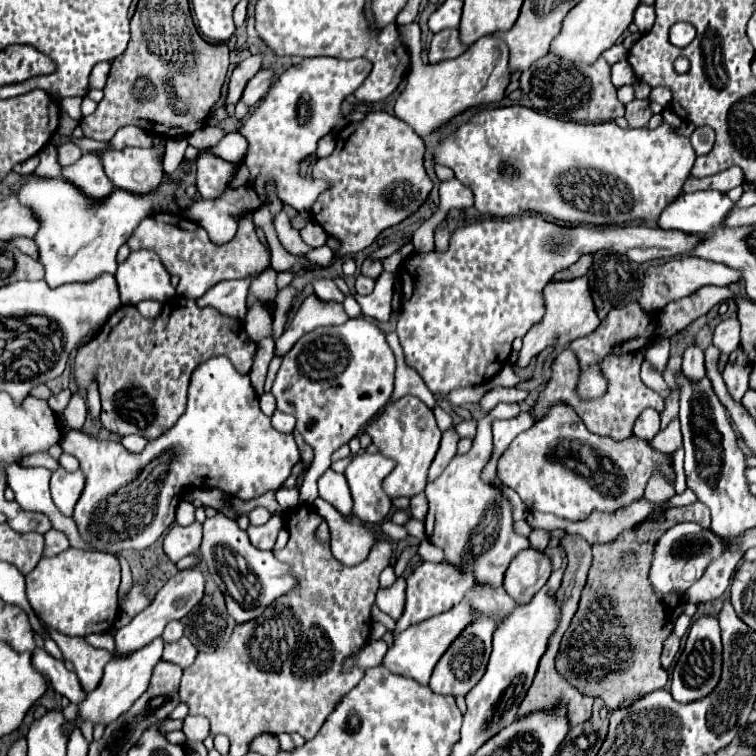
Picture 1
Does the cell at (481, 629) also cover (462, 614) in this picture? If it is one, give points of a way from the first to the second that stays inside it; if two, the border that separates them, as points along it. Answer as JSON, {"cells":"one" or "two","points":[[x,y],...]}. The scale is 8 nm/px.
{"cells":"two","points":[[446,652],[453,645],[454,640],[457,640],[458,636],[461,636],[461,633],[467,627],[470,627],[477,619],[486,616]]}

